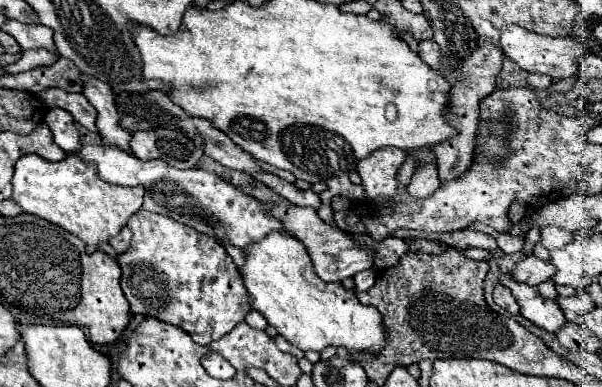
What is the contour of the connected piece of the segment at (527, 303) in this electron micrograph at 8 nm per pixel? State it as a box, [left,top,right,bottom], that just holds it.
[501,275,567,333]

